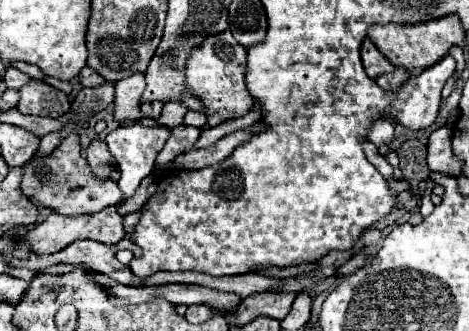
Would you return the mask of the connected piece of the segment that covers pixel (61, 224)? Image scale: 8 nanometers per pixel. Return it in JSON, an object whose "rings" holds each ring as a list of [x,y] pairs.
{"rings":[[[106,207],[106,209],[98,211],[96,215],[76,215],[76,217],[64,217],[64,215],[58,215],[56,211],[52,211],[38,227],[28,231],[26,241],[30,243],[30,247],[36,255],[46,255],[46,253],[56,253],[56,251],[64,249],[66,245],[74,243],[76,239],[94,239],[98,243],[114,245],[120,239],[124,239],[124,235],[126,235],[126,231],[122,225],[122,215],[116,211],[116,207]]]}

